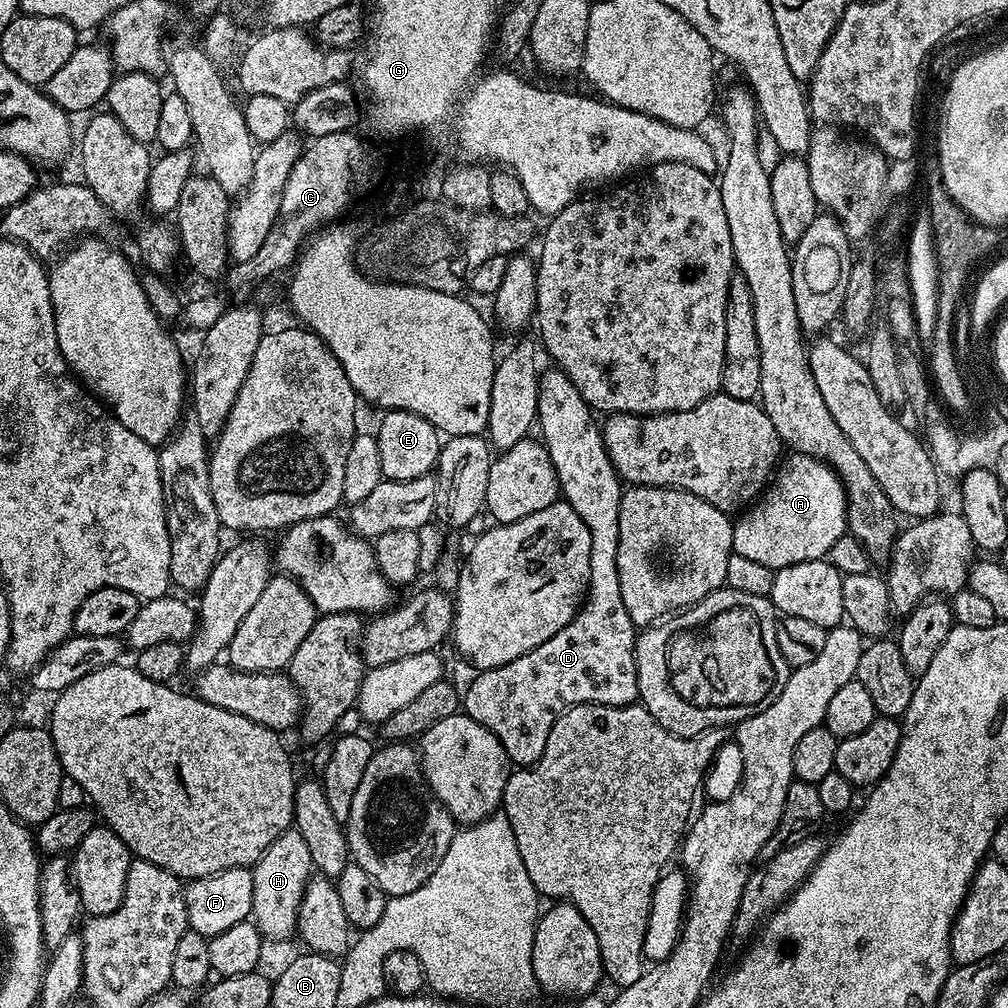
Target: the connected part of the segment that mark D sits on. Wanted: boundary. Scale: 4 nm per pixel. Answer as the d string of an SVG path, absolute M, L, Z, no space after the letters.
M556 366L550 368L548 373L545 371L539 377L540 393L537 396L536 419L542 443L548 449L556 471L563 503L569 504L574 514L578 514L578 518L586 522L586 530L590 530L588 590L575 618L565 628L558 630L554 638L522 654L522 658L514 658L514 662L477 671L476 677L469 682L468 689L465 687L462 692L463 711L470 718L474 718L474 722L482 722L482 726L486 726L486 730L490 730L490 734L494 734L494 738L502 742L509 761L516 766L531 766L540 761L542 750L546 750L546 738L550 738L554 722L567 708L572 708L575 704L634 704L640 694L636 673L638 628L632 623L630 614L626 614L626 602L622 602L622 586L618 582L618 514L622 481L610 462L608 451L604 449L601 425L592 421L593 409L588 407L582 394L578 394L578 386L570 382L565 372Z

